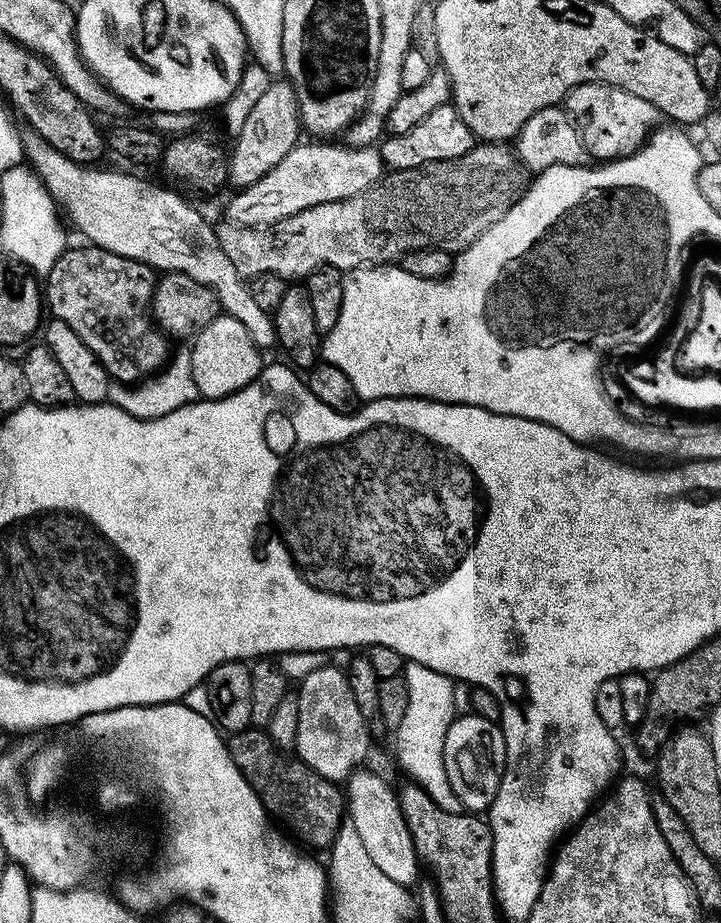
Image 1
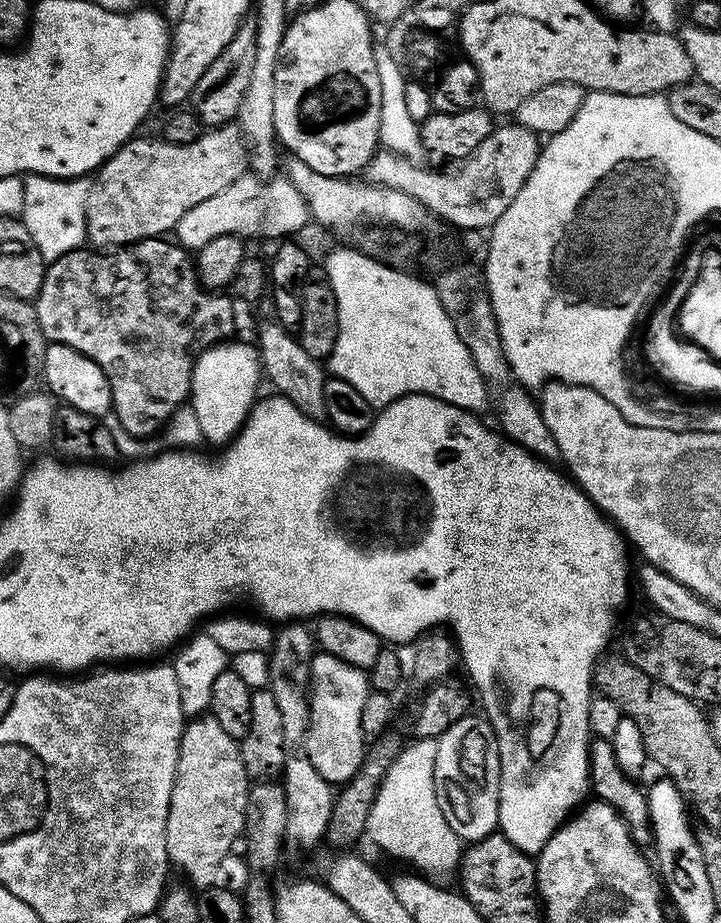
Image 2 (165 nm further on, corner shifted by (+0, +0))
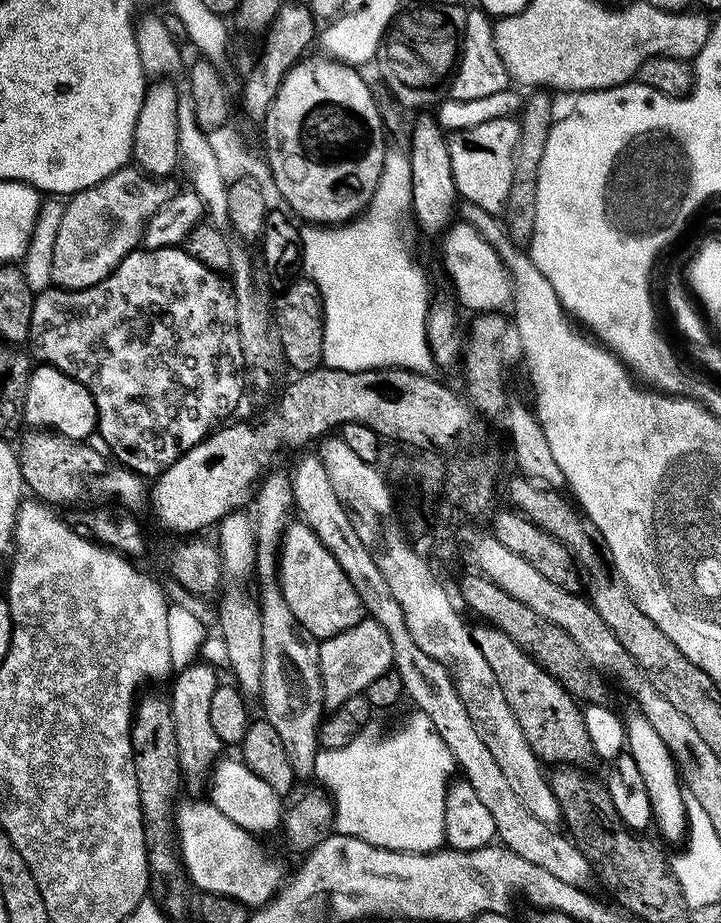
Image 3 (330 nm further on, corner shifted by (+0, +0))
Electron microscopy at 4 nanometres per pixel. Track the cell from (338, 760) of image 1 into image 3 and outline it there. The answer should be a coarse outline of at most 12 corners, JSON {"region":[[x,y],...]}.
{"region":[[371,618],[319,643],[324,706],[342,706],[393,667]]}

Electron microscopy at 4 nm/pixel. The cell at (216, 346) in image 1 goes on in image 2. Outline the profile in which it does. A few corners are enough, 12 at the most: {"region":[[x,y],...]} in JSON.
{"region":[[220,341],[192,365],[189,405],[204,440],[244,424],[262,380],[259,349]]}

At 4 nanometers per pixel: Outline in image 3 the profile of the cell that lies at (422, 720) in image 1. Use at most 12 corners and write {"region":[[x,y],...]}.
{"region":[[415,715],[318,752],[335,831],[445,847],[454,761]]}

